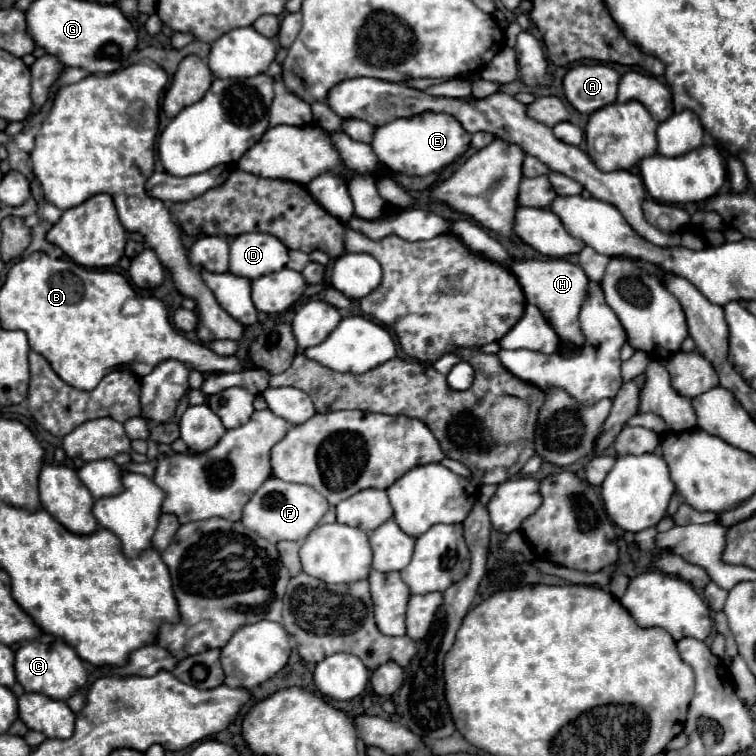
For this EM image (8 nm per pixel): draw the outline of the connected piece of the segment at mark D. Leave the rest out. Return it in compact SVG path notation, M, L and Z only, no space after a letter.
M247 232L233 240L229 270L235 276L255 280L277 272L289 262L287 248L271 234Z

